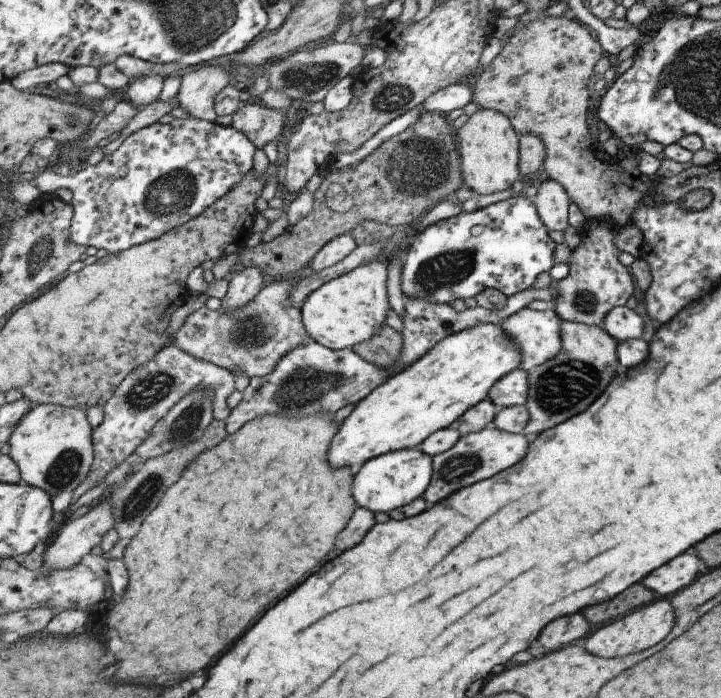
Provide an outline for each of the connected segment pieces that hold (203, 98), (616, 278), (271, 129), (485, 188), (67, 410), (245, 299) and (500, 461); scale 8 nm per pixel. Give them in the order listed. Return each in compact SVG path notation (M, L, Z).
M201 66L196 71L184 74L177 98L181 108L190 116L215 121L219 118L213 108L215 98L233 83L232 72L227 72L223 66Z
M605 217L584 221L578 228L580 230L580 242L577 248L570 250L569 261L566 263L568 273L565 278L551 282L555 290L557 290L558 300L554 300L554 304L551 302L550 307L553 308L555 314L562 321L601 326L602 320L613 308L623 306L627 302L627 298L632 296L634 281L628 267L624 267L618 259L621 251L614 243L618 228L614 228Z
M263 104L243 105L233 114L231 124L244 132L259 149L265 148L270 142L277 141L286 124L284 113Z
M480 107L461 128L455 130L462 153L462 171L465 186L477 194L491 194L511 188L515 180L523 179L520 171L521 135L512 120L497 109Z
M51 403L35 405L15 427L8 444L9 454L16 460L24 478L23 483L42 488L52 498L63 492L74 494L93 466L93 428L84 408Z
M244 268L230 280L228 293L222 299L219 310L223 313L234 313L252 303L267 285L268 279L258 268Z
M493 426L466 437L462 436L451 450L433 457L433 482L431 482L431 488L425 492L425 498L427 498L427 502L437 504L437 502L449 498L453 492L461 490L463 486L491 478L497 472L515 466L519 460L523 460L527 450L529 450L527 436L508 433Z

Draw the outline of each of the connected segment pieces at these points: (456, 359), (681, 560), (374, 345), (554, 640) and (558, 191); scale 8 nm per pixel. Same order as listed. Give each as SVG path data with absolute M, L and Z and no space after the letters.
M501 322L497 325L479 323L473 328L448 336L422 359L378 386L341 422L335 440L331 441L329 464L335 470L351 467L356 474L366 461L378 456L403 449L419 449L426 438L447 427L455 426L456 420L471 407L489 400L488 396L494 384L508 372L519 369L522 359L521 348L506 335L500 324Z
M685 552L681 556L675 556L667 564L659 566L657 570L653 570L649 576L641 580L641 584L649 588L655 597L671 597L695 580L697 570L699 570L697 564L700 561L697 556Z
M385 325L378 334L374 334L369 340L356 344L351 350L377 366L390 367L402 355L402 346L402 334L393 330L391 326Z
M575 614L575 616L559 618L559 620L555 620L555 624L549 624L547 632L543 632L543 636L539 636L539 642L547 650L557 650L565 644L575 642L585 632L587 632L587 622L583 620L581 614Z
M547 179L538 187L534 202L541 220L550 230L563 232L569 222L569 197L563 187L555 179Z

